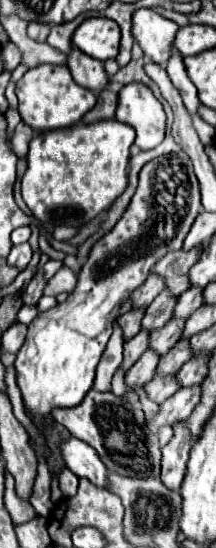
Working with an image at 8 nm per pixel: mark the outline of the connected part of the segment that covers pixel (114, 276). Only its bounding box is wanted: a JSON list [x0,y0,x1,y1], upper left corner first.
[16,152,200,434]

